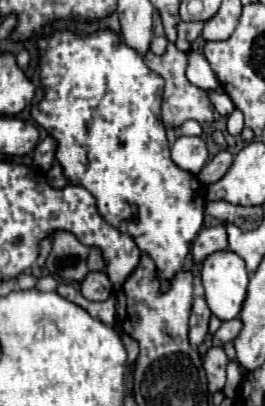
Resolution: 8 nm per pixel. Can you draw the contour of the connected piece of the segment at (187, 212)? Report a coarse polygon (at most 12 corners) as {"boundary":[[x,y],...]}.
{"boundary":[[122,35],[36,41],[32,119],[162,287],[206,189],[170,159],[162,77]]}

